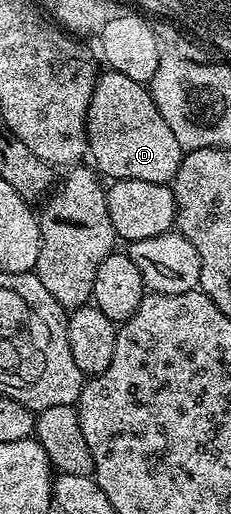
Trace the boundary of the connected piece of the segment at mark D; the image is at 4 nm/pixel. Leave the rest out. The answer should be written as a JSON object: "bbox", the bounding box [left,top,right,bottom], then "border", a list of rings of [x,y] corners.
{"bbox":[86,69,182,184],"border":[[[112,69],[97,77],[87,108],[86,138],[97,173],[107,174],[110,180],[127,178],[166,184],[182,163],[182,146],[172,136],[172,128],[164,124],[164,116],[160,116],[160,108],[156,108],[149,89]]]}

